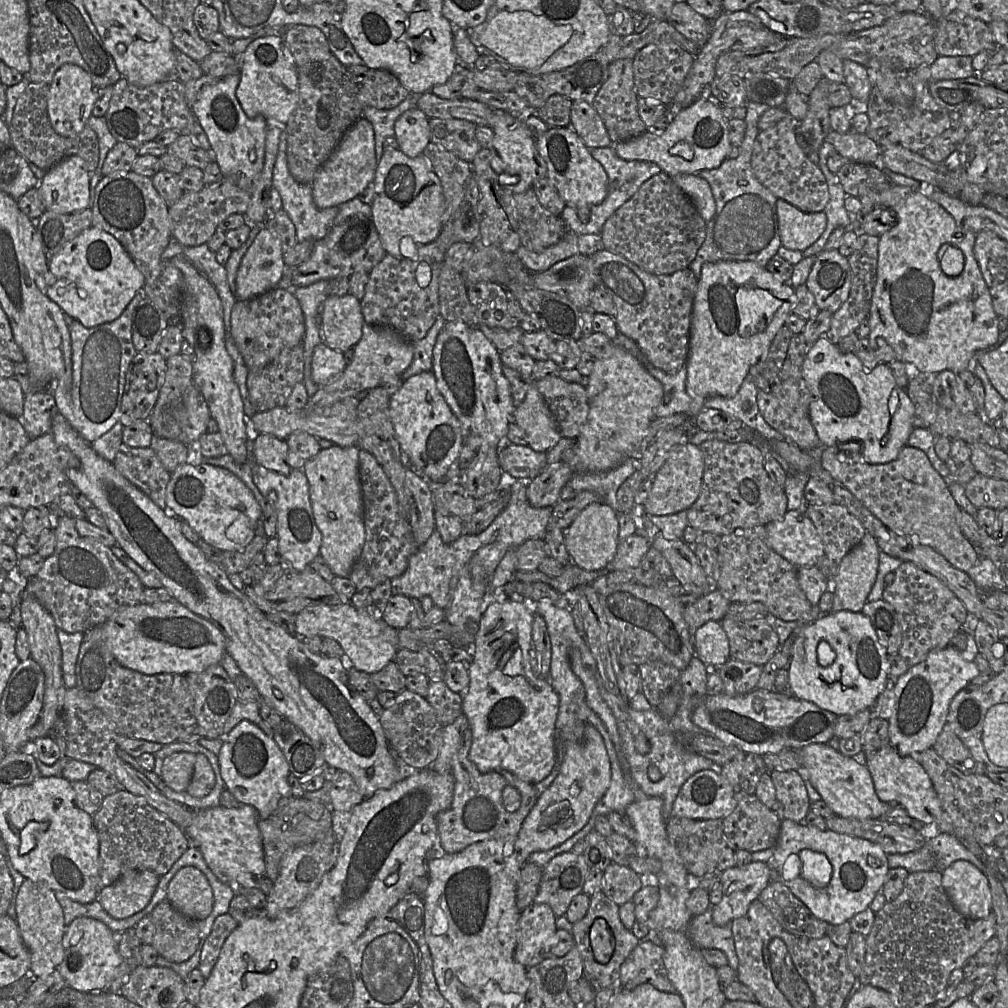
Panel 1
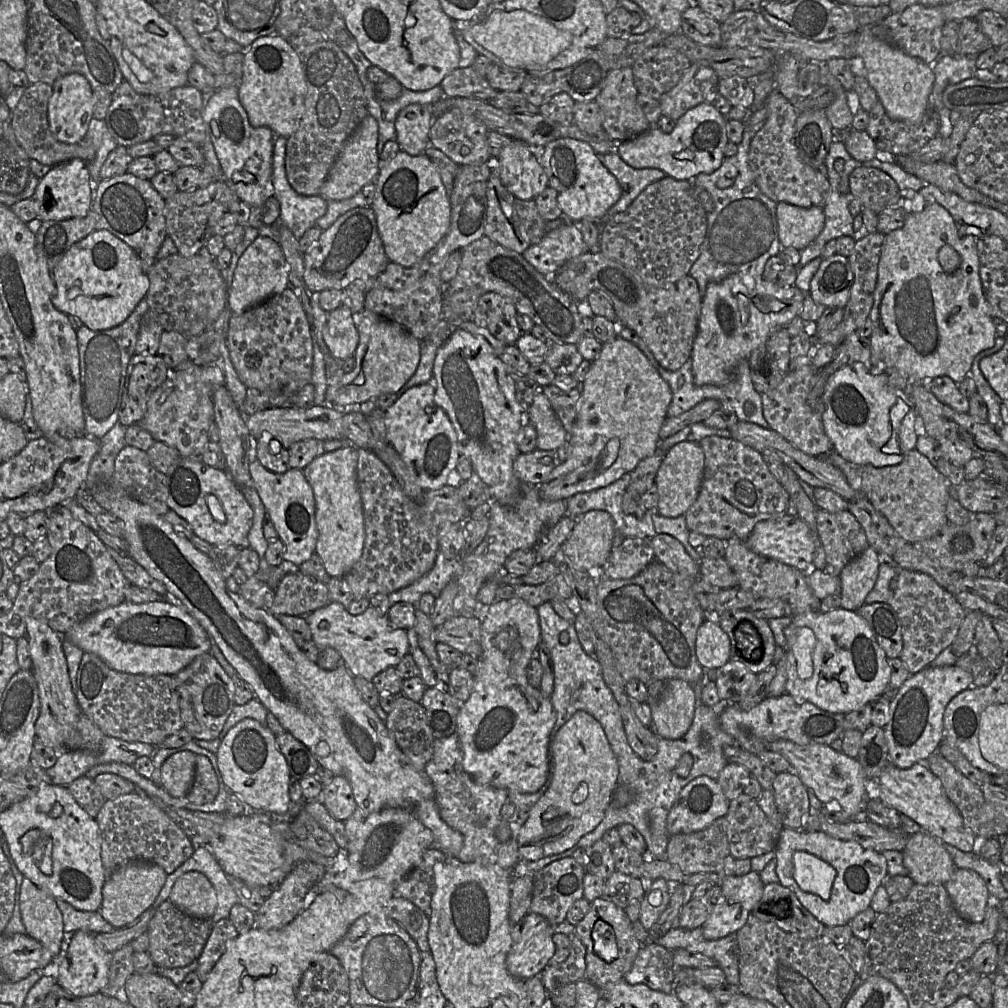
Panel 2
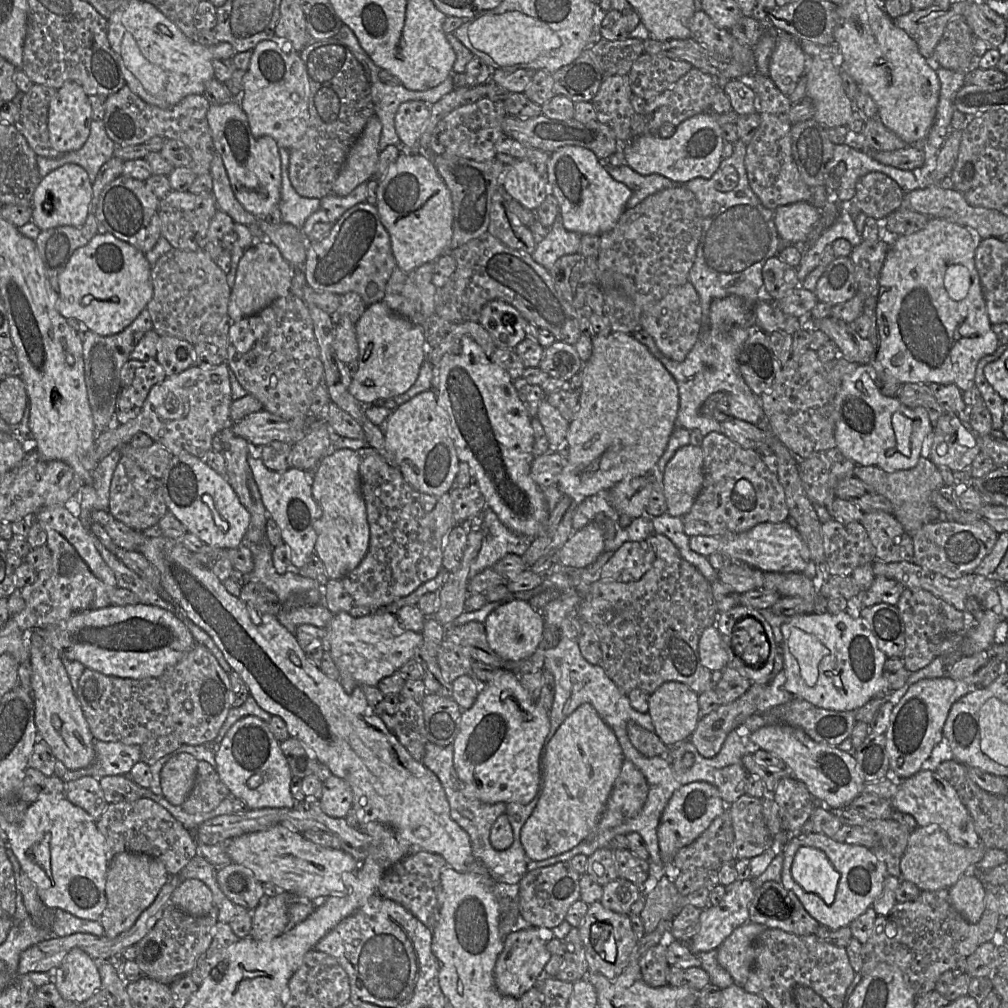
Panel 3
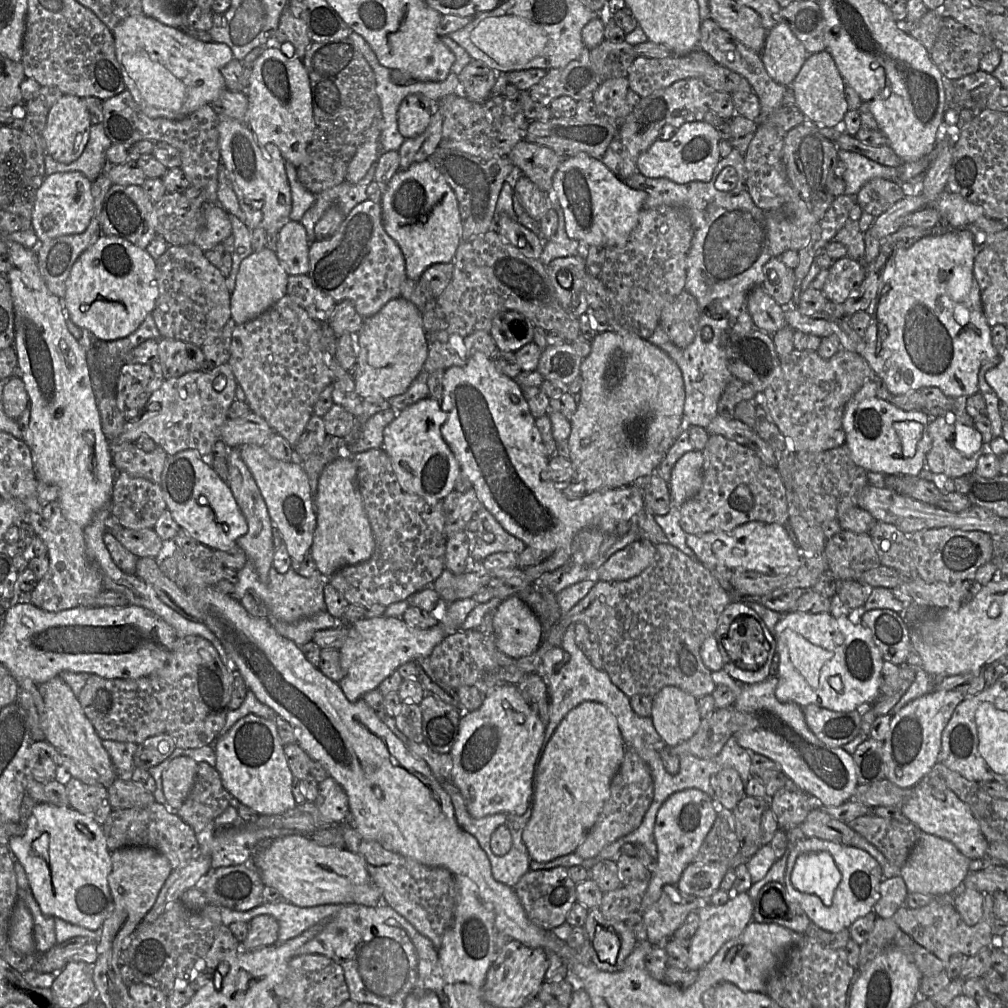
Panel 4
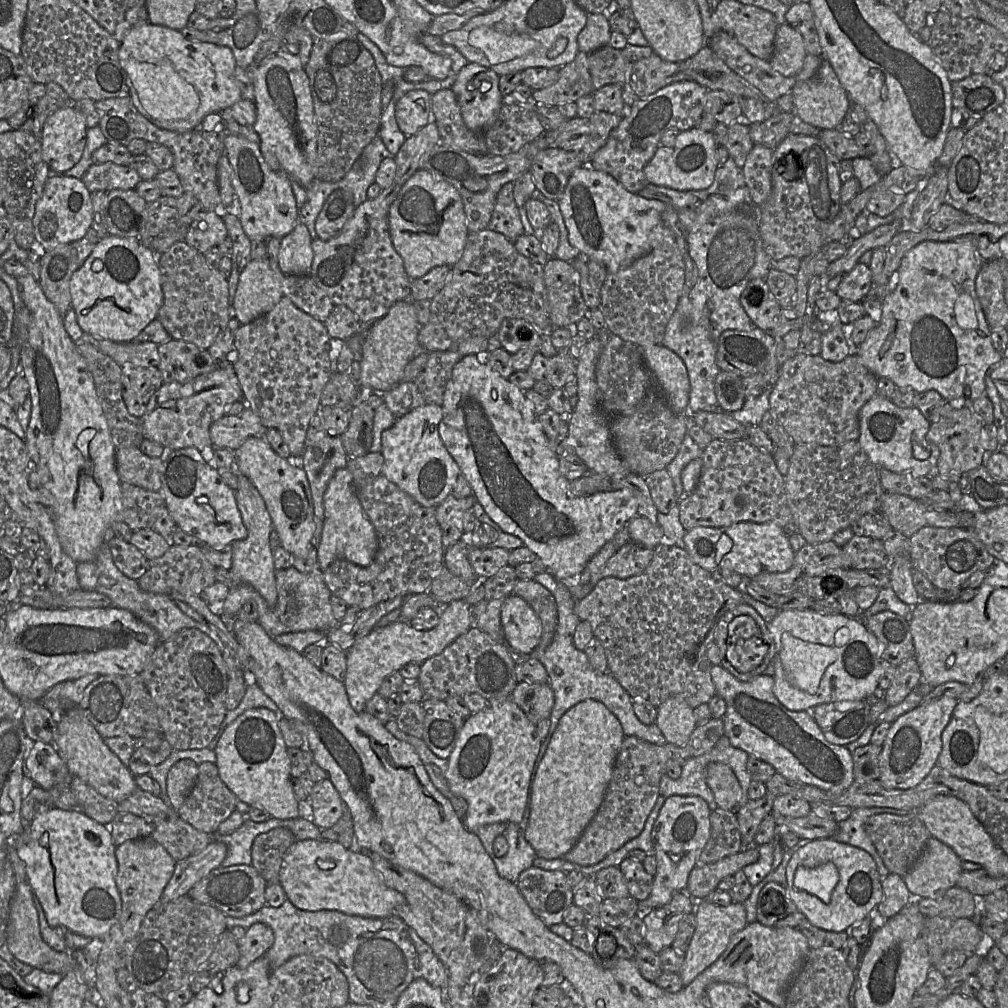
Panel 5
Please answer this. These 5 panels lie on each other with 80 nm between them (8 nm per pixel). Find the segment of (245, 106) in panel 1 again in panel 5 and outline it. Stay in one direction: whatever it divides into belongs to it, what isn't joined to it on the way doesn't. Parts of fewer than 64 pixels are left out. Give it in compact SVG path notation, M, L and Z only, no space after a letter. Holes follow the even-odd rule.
M279 54L269 57L259 66L257 79L254 82L256 107L255 131L260 137L260 150L274 170L284 170L289 177L296 179L302 186L307 187L316 176L317 127L313 98L309 77L301 66L293 66Z

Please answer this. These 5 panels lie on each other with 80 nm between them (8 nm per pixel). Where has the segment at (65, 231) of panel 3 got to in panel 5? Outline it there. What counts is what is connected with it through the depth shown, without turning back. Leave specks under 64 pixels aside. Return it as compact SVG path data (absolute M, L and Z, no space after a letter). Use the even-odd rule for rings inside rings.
M90 227L80 240L43 252L38 260L40 287L63 317L71 308L72 274L82 266L100 240L98 233Z

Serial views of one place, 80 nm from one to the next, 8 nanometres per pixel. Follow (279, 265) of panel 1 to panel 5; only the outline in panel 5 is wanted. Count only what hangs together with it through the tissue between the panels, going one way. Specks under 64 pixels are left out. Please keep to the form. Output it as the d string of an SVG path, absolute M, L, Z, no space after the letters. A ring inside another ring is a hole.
M268 258L251 260L242 271L232 301L232 316L235 316L241 325L252 322L261 315L269 312L284 296L282 290L285 274L278 264L272 264Z

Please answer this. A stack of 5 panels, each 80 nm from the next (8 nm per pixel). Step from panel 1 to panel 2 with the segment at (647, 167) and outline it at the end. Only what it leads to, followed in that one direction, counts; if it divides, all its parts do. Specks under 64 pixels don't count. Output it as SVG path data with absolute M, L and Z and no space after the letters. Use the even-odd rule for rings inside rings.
M616 151L598 156L622 189L620 199L608 210L605 217L598 221L600 226L614 214L625 211L648 185L666 176L663 171L655 168L633 168L625 163Z

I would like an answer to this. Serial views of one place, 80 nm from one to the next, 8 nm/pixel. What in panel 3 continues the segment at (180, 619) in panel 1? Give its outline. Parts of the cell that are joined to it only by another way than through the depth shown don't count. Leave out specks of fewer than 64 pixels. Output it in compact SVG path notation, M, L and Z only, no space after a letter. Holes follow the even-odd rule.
M141 603L82 611L72 615L63 623L47 626L42 629L42 635L52 647L60 652L62 657L79 661L86 668L107 676L129 679L160 678L196 644L186 625L172 612L158 606Z

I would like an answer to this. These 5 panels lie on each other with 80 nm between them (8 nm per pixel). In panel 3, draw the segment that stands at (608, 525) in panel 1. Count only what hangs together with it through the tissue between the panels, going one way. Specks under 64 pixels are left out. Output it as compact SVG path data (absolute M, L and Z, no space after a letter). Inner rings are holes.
M590 522L580 530L571 534L558 553L558 560L561 566L586 568L593 564L604 552L604 530L597 522Z

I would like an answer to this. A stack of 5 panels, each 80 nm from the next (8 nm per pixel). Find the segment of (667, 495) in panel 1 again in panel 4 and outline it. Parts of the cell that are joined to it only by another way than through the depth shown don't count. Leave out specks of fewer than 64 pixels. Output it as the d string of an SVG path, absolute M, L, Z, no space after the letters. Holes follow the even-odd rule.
M699 450L685 453L674 465L669 481L672 506L680 507L698 493L703 484L703 454Z

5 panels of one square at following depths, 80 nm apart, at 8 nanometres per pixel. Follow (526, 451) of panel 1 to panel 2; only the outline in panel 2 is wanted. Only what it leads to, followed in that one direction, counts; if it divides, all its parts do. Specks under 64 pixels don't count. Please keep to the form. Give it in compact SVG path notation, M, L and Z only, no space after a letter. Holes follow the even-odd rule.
M535 449L519 453L513 462L513 472L520 482L539 485L544 482L560 461L555 450Z

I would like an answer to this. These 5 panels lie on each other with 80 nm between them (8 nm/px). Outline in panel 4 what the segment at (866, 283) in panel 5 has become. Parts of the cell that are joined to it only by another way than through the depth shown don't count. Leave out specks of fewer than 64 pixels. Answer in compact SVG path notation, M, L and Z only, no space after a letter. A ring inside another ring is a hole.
M846 256L833 262L821 291L827 300L843 304L848 298L858 295L865 278L865 267Z

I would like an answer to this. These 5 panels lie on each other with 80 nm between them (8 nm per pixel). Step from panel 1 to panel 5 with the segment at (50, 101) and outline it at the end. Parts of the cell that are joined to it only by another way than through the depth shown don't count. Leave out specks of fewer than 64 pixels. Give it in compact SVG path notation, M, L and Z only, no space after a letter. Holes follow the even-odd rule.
M73 104L60 108L45 121L40 138L42 158L51 172L62 174L82 157L88 127Z

